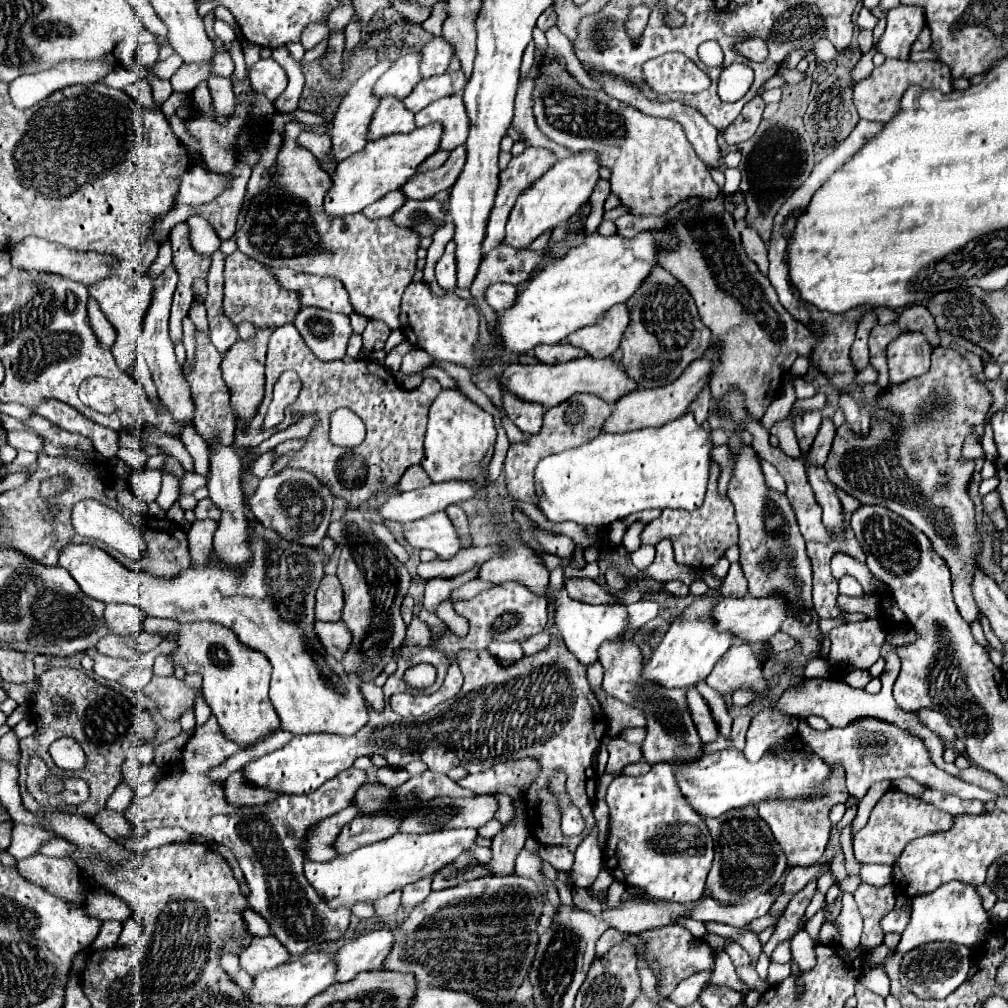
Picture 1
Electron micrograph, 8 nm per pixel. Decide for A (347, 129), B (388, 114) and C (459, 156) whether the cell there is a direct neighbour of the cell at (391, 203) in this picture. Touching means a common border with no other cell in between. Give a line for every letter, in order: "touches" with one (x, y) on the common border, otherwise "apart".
A: apart
B: apart
C: touches (403, 193)

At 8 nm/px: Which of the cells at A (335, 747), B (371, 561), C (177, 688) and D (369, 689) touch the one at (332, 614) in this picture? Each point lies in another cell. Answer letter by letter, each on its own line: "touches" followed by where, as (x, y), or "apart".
A: apart
B: touches (343, 596)
C: apart
D: apart

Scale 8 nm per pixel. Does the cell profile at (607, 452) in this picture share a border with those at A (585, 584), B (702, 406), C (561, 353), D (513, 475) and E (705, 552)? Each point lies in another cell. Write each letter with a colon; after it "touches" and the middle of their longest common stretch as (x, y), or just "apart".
A: apart
B: touches (694, 417)
C: apart
D: touches (550, 455)
E: touches (693, 510)

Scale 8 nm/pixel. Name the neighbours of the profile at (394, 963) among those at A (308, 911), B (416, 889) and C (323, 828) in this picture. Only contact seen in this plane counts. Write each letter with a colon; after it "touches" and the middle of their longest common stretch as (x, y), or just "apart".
A: apart
B: touches (421, 902)
C: apart

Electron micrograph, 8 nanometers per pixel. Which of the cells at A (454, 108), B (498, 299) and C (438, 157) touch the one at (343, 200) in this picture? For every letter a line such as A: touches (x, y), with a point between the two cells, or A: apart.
A: touches (435, 122)
B: apart
C: touches (427, 157)

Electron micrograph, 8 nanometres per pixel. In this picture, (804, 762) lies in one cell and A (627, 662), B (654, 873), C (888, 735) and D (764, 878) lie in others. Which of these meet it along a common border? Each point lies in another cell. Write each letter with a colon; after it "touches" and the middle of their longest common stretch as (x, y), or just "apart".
A: touches (690, 761)
B: touches (684, 795)
C: touches (822, 759)
D: touches (730, 810)

